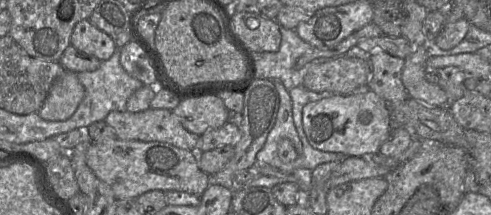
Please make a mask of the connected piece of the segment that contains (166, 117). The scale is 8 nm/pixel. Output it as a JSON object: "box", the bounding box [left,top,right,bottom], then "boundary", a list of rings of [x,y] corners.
{"box":[105,108,200,152],"boundary":[[[148,108],[137,113],[111,111],[105,122],[122,140],[158,141],[198,152],[200,136],[187,131],[172,110]]]}

